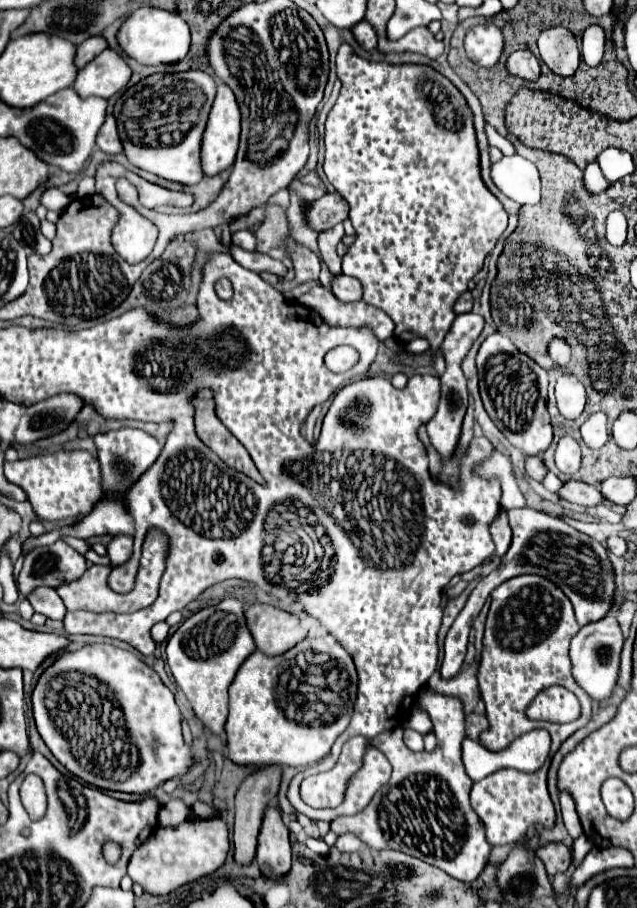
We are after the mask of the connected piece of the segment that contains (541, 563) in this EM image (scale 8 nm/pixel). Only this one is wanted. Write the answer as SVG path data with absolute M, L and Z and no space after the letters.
M529 507L513 509L513 539L511 539L509 551L503 555L501 565L477 583L467 605L463 607L463 611L455 619L453 627L449 629L447 639L445 639L445 659L439 667L441 679L453 679L459 673L463 657L465 657L467 637L469 637L473 619L483 609L489 593L503 581L523 575L523 573L541 575L545 579L551 579L557 587L561 587L563 593L573 603L575 617L581 625L603 619L611 607L611 597L613 597L615 585L613 585L613 569L607 559L605 547L601 543L593 541L591 537L575 531L573 527L569 527L565 521L561 521L555 515L547 515L543 511L535 511Z

